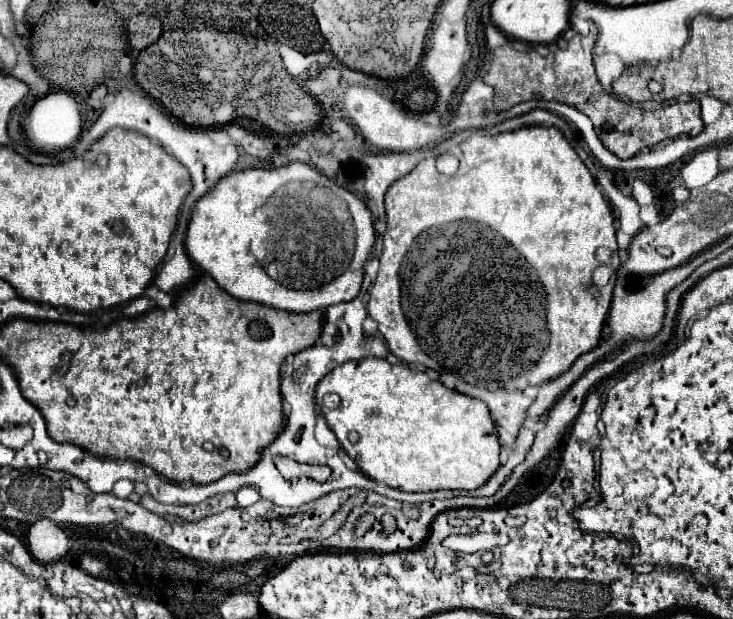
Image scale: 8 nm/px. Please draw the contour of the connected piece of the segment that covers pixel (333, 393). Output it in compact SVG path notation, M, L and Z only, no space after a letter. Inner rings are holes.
M362 358L362 362L344 362L342 366L338 366L338 370L332 370L330 374L326 374L326 378L322 378L322 382L318 382L315 391L315 401L320 408L322 414L328 422L328 428L336 434L340 446L346 450L346 454L358 464L358 468L370 476L376 482L382 482L390 488L400 488L404 492L430 492L430 490L476 490L478 486L482 486L500 466L498 454L500 454L500 444L494 436L494 420L488 412L488 406L482 400L464 396L456 390L446 388L440 380L430 380L424 372L414 372L404 364L390 364L384 358ZM350 432L356 432L360 438L358 442L350 442Z

